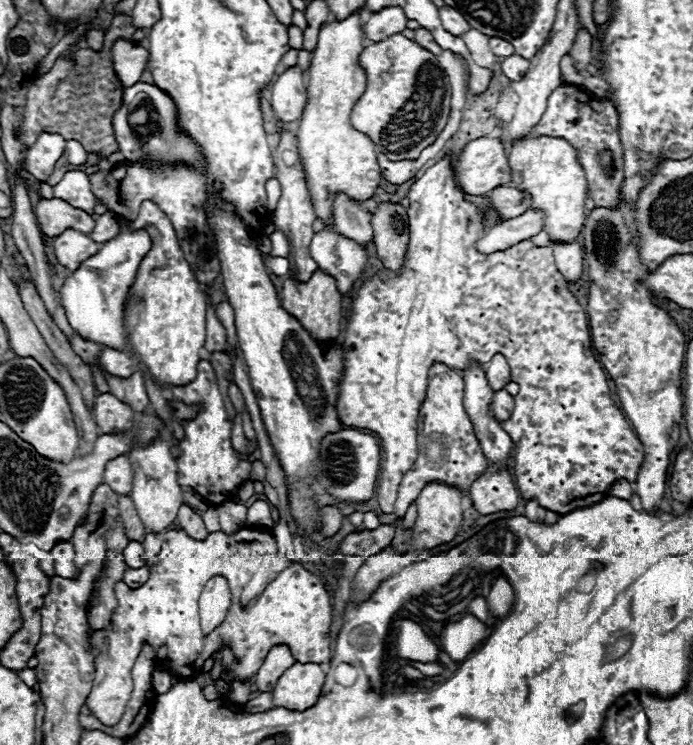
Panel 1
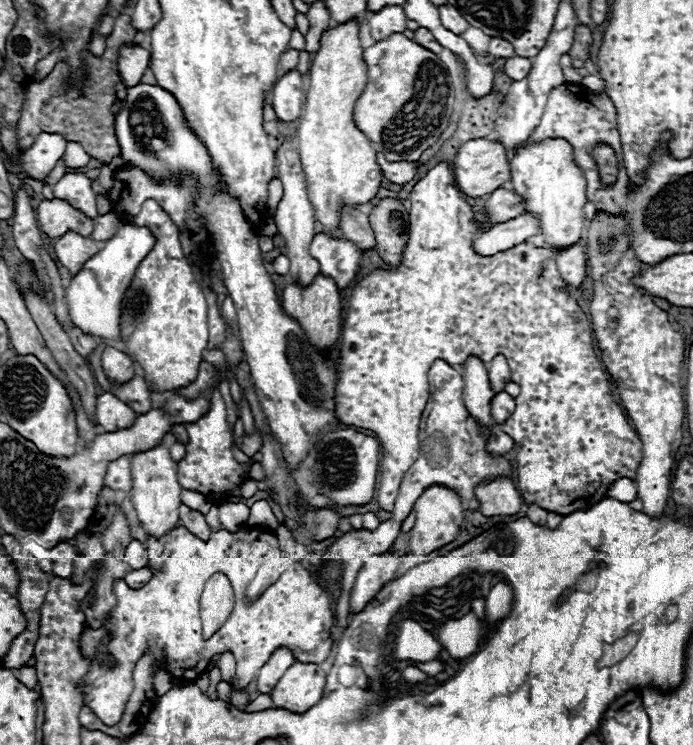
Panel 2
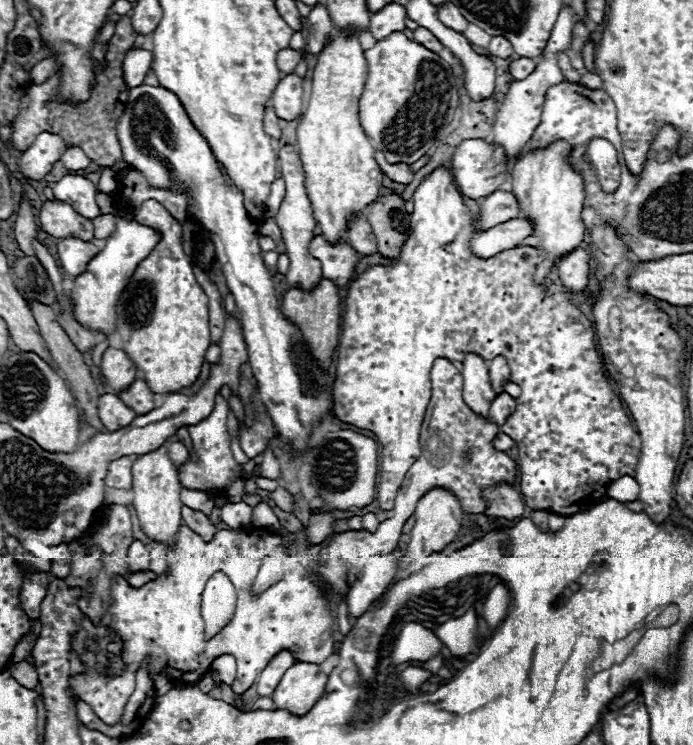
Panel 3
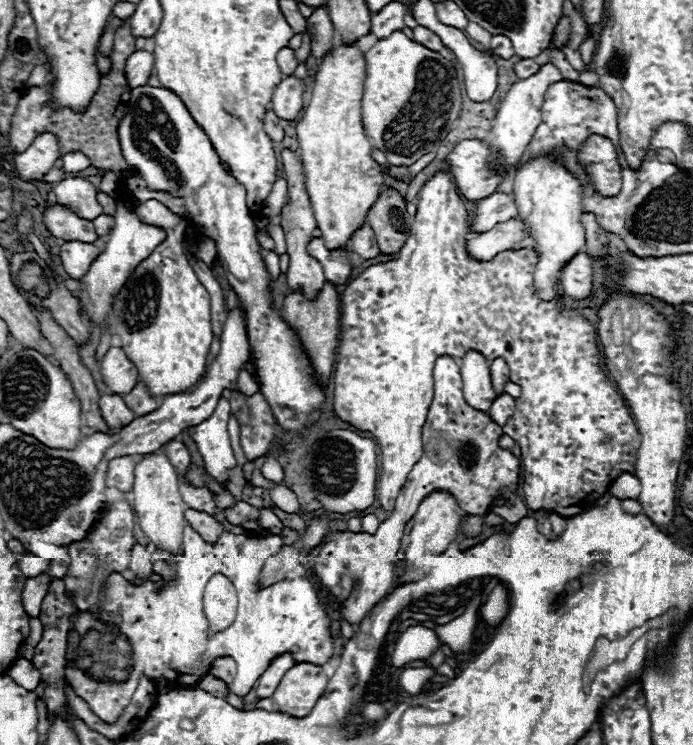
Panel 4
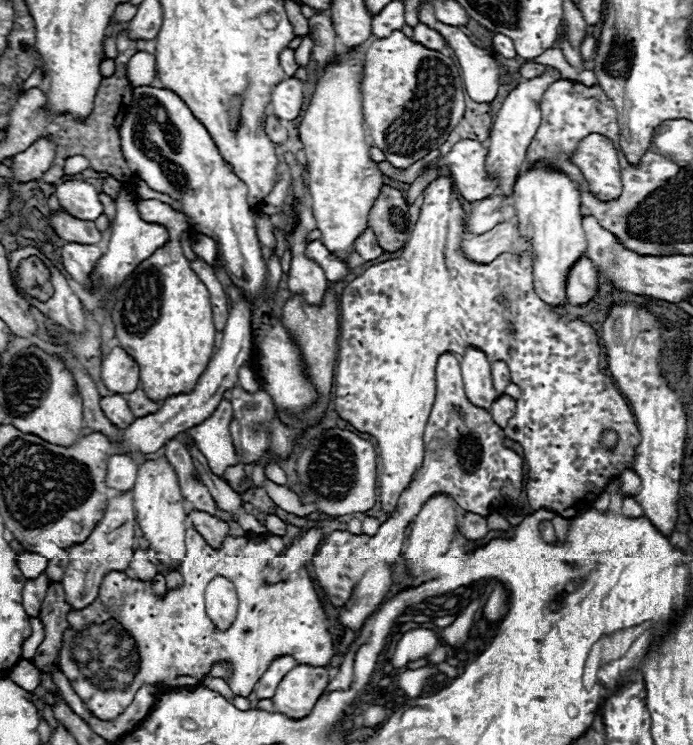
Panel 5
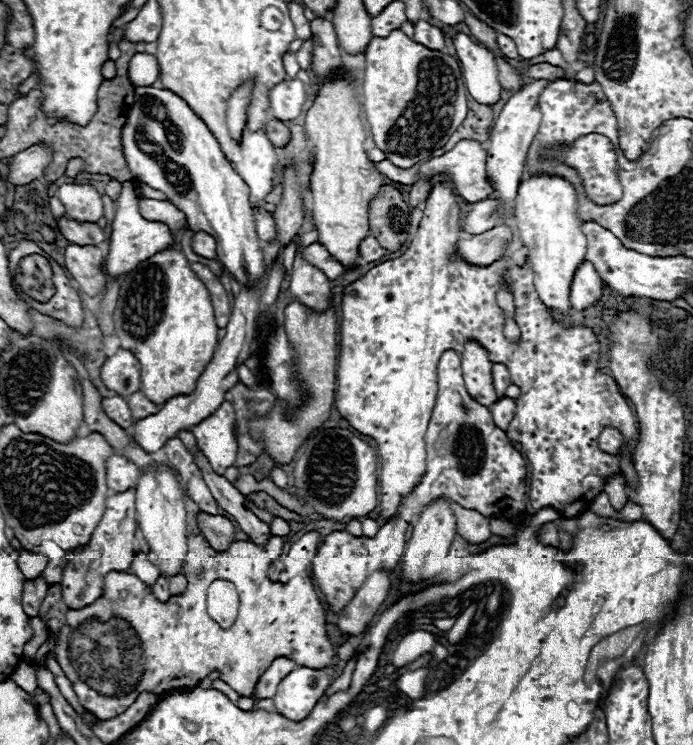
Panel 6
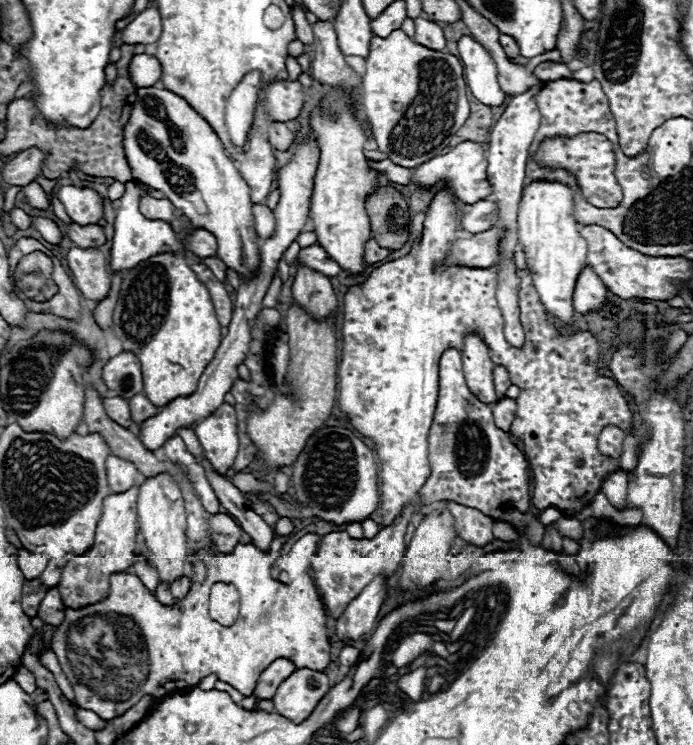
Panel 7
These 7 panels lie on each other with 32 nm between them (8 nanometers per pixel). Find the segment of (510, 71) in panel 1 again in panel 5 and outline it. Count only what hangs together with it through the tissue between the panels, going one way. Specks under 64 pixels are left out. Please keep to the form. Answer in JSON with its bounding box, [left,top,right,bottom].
[518,60,546,78]

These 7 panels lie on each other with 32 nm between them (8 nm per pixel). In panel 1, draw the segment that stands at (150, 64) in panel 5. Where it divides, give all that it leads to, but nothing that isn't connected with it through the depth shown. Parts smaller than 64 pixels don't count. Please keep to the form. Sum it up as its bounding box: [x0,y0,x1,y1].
[112,40,148,86]

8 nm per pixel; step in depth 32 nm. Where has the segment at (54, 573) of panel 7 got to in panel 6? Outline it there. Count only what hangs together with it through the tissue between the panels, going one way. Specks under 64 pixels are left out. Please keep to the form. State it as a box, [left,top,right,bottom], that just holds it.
[42,562,62,584]

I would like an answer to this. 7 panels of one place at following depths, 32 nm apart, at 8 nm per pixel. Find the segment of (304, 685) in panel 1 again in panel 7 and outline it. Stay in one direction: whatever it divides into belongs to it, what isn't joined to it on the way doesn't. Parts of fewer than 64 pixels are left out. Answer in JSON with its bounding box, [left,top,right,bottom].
[272,668,330,722]

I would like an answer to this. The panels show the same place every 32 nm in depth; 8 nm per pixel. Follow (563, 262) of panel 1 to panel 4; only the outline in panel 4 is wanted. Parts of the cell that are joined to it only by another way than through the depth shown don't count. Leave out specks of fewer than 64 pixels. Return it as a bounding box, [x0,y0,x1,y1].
[562,252,592,300]

